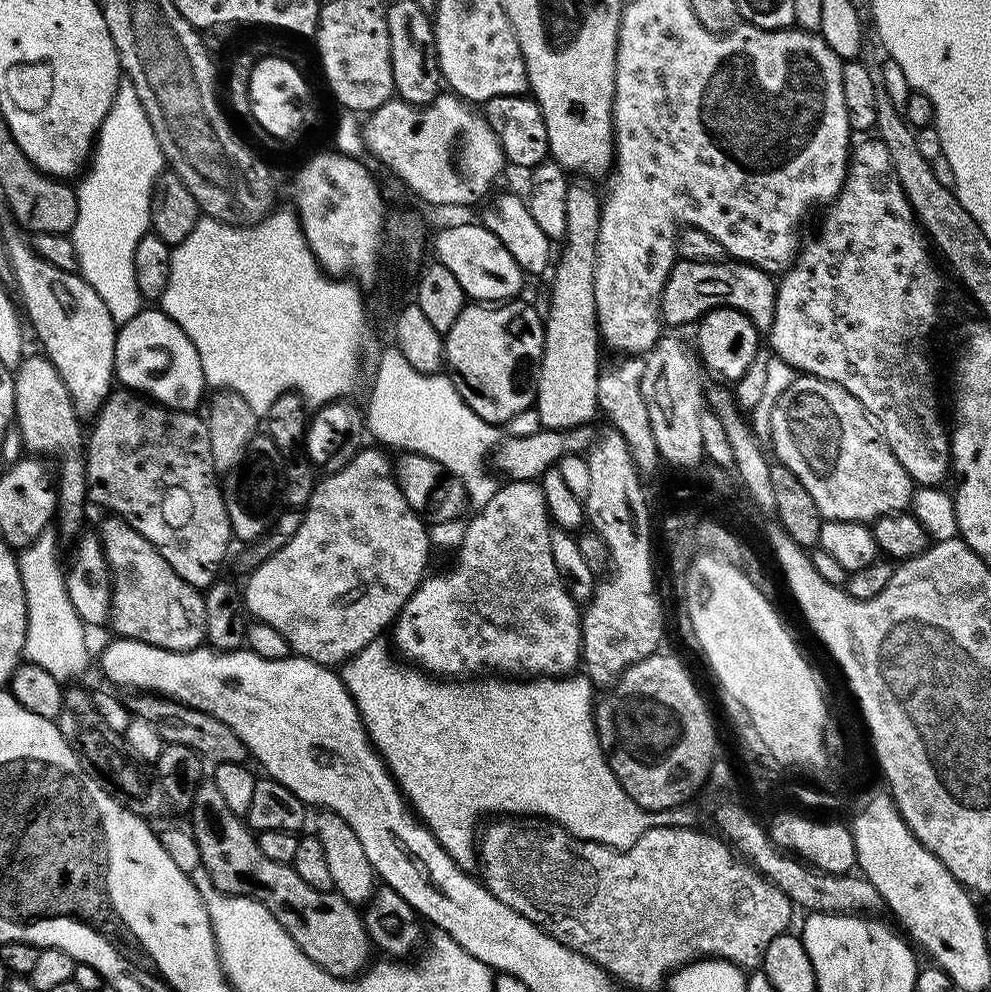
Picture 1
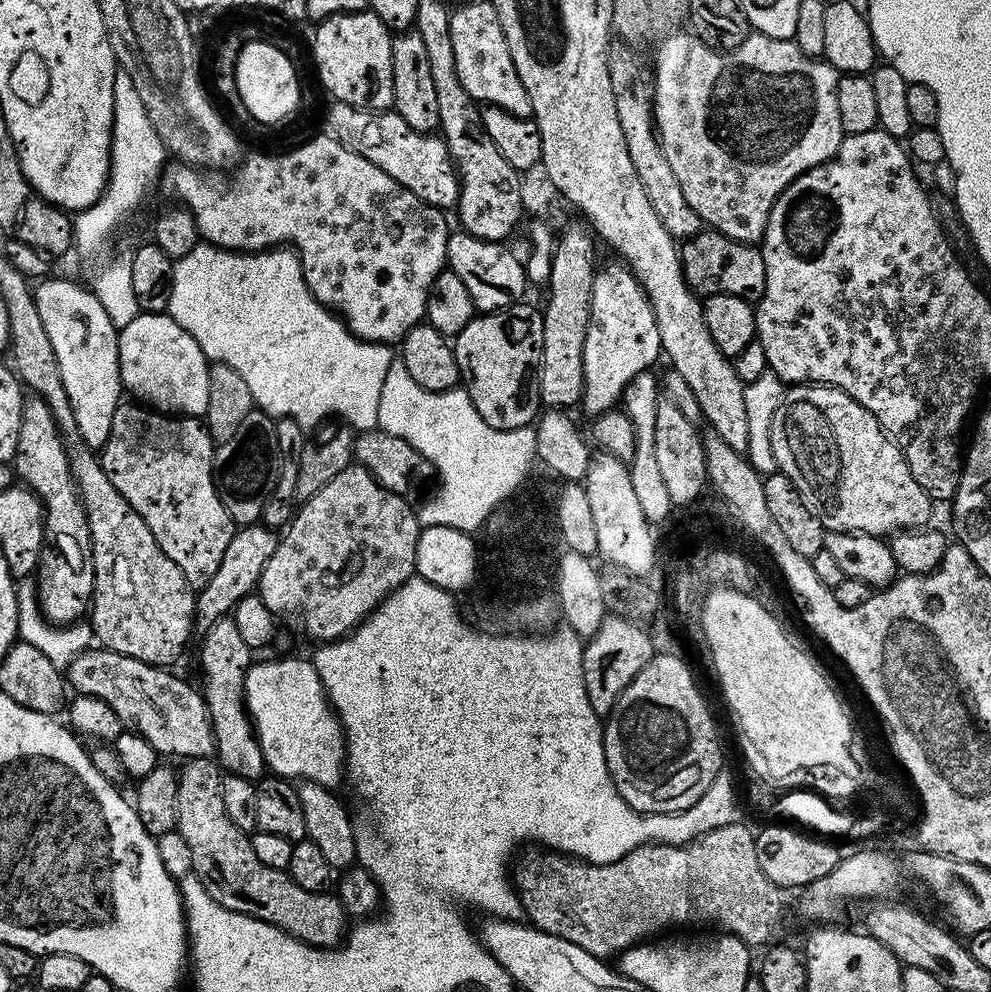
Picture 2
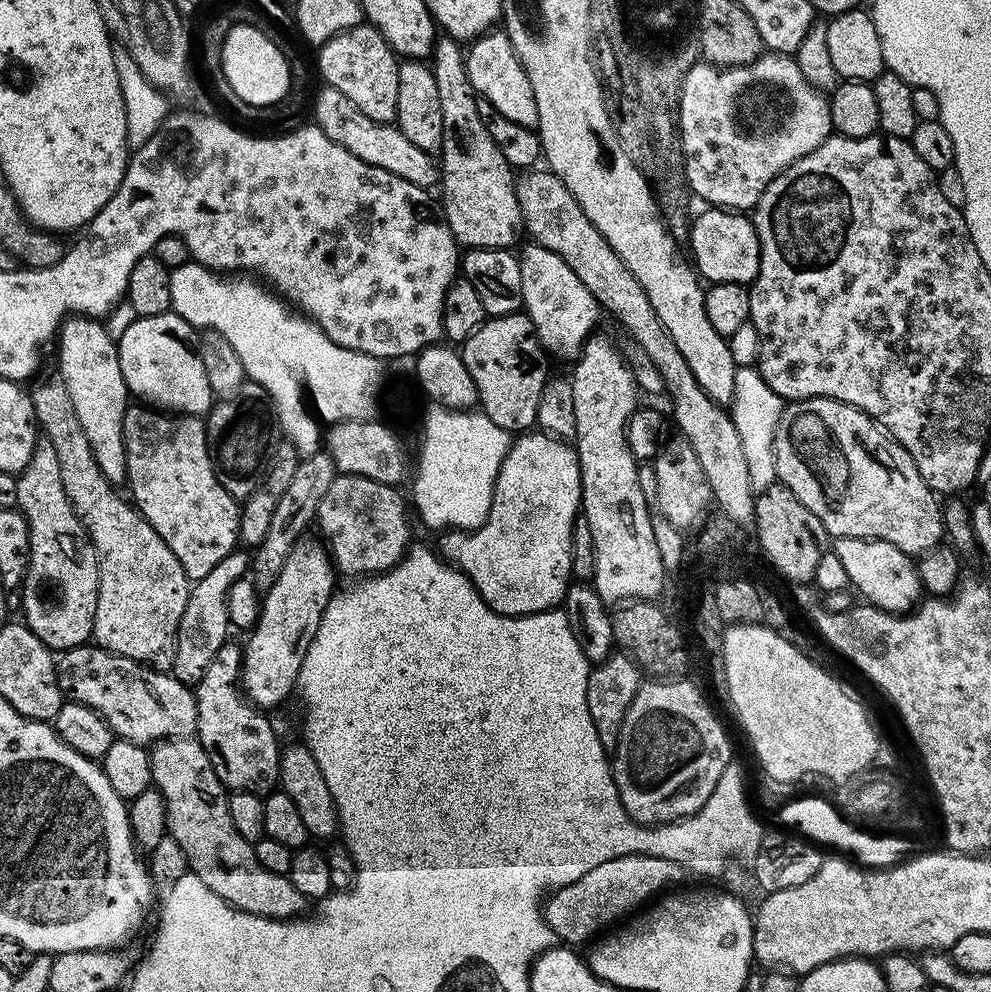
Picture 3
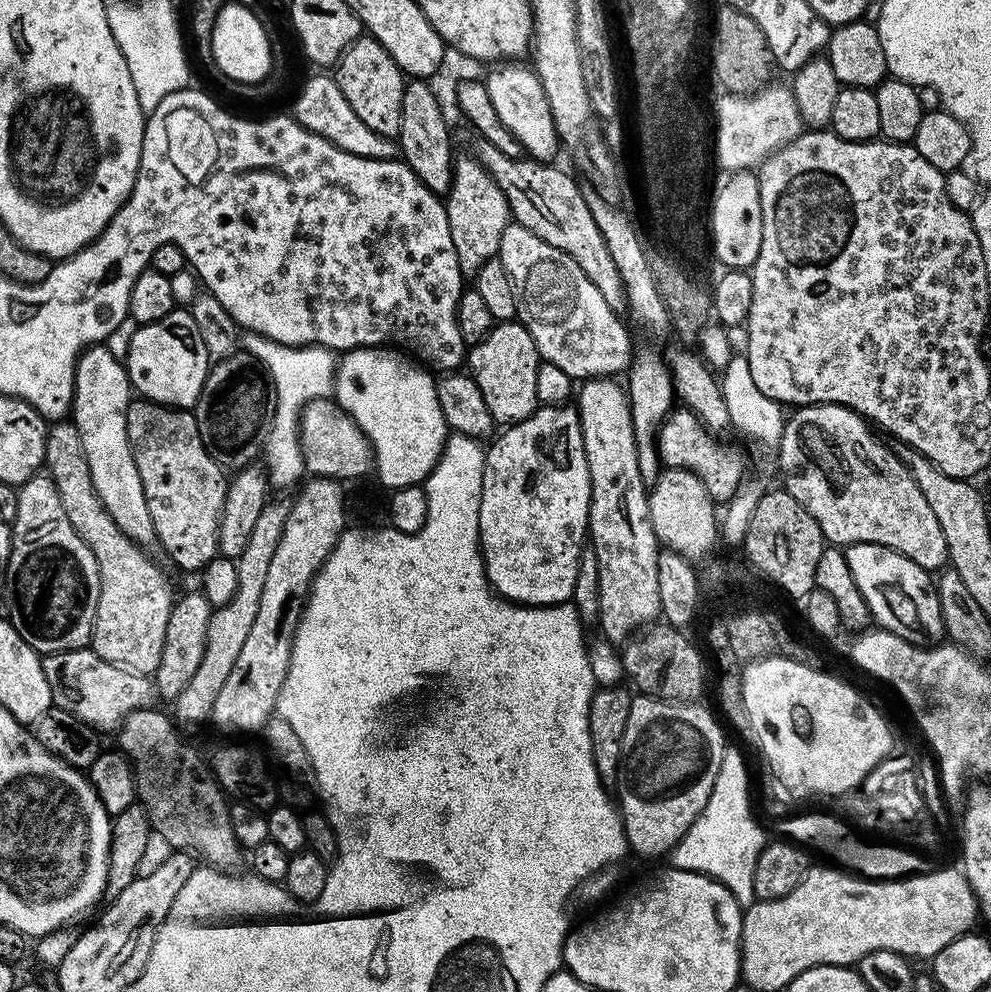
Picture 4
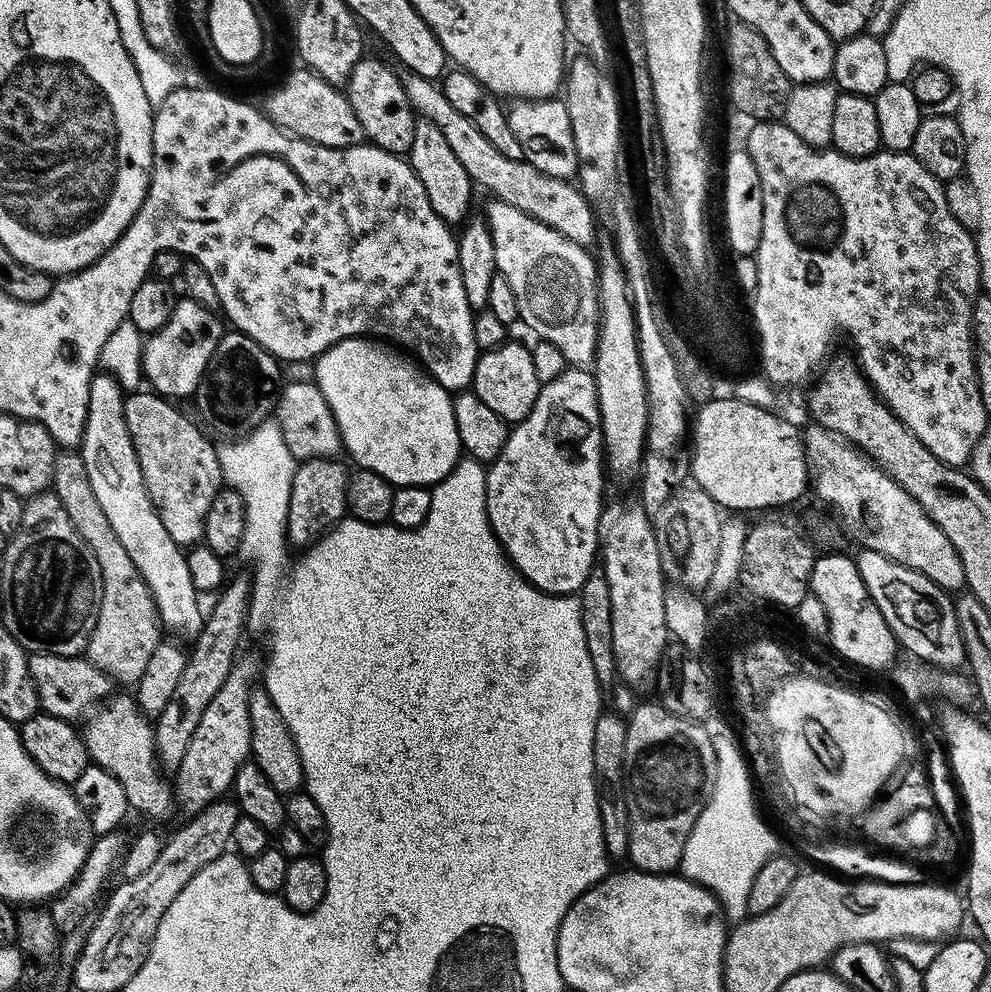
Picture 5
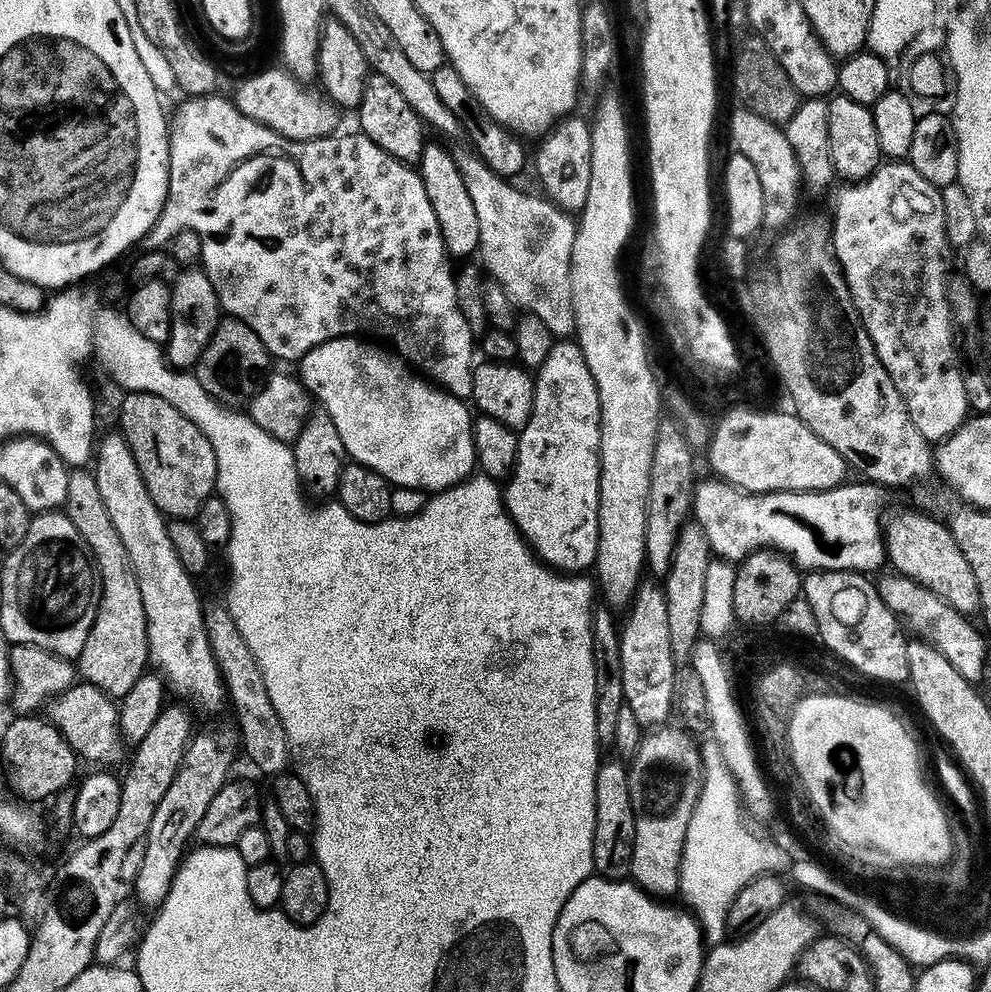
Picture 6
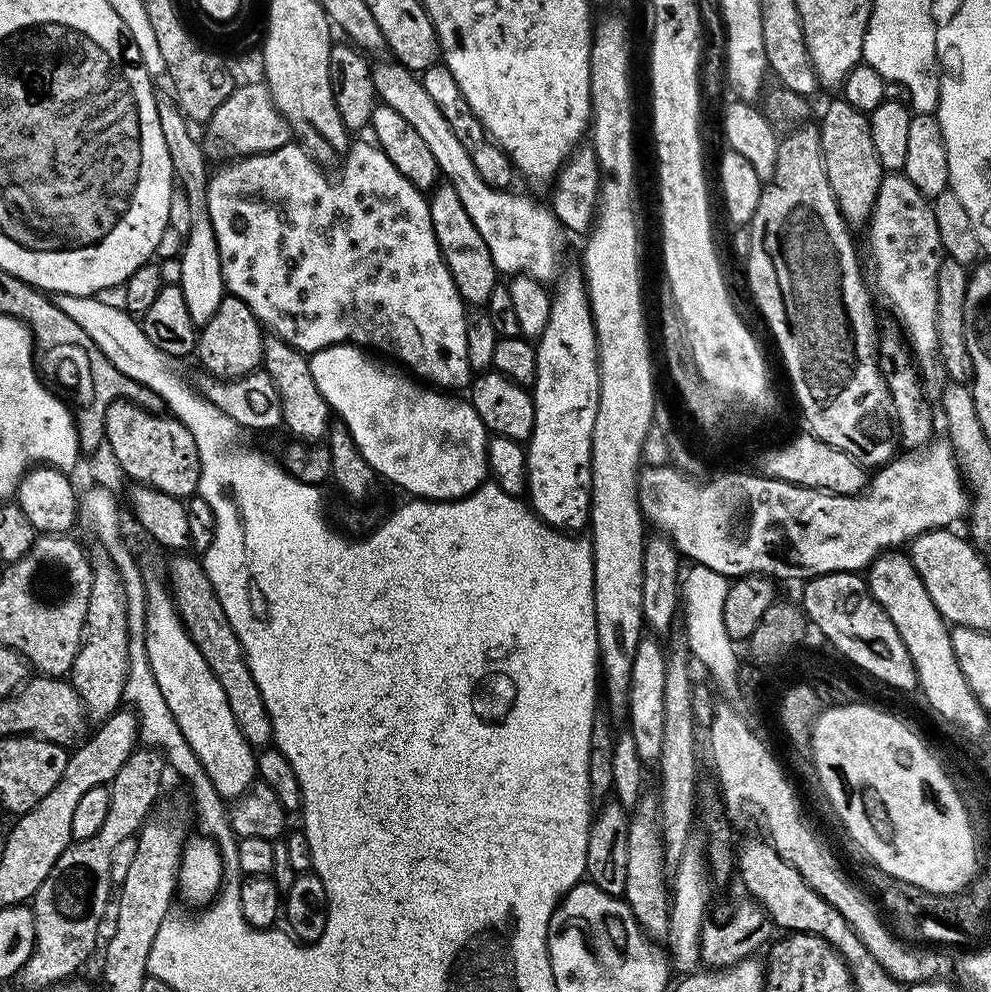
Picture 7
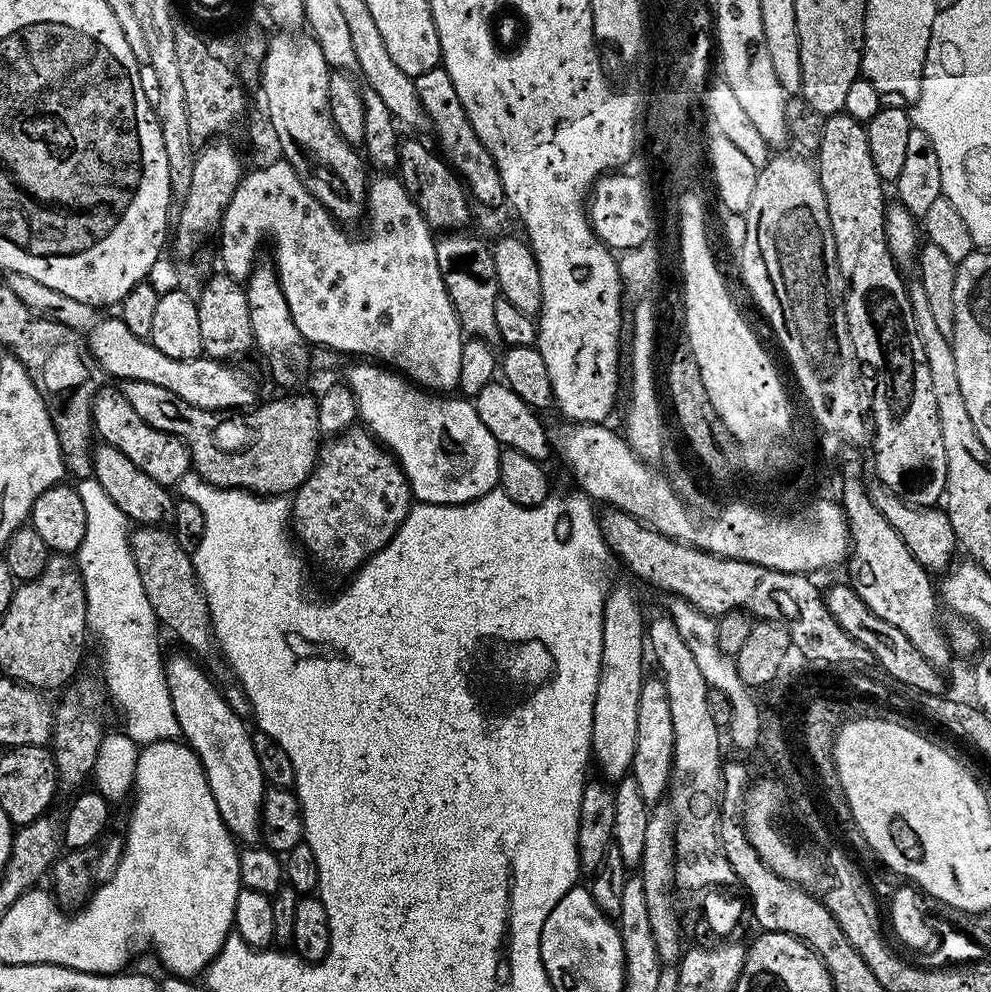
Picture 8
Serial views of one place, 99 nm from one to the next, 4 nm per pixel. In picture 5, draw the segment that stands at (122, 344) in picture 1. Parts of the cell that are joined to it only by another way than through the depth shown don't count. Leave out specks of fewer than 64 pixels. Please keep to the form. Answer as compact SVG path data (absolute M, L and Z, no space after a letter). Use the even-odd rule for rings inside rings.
M187 296L177 299L166 326L151 333L145 341L142 351L143 375L159 395L165 398L176 396L191 397L201 376L213 356L214 348L224 333L224 324L218 320L219 315L204 308L200 303Z

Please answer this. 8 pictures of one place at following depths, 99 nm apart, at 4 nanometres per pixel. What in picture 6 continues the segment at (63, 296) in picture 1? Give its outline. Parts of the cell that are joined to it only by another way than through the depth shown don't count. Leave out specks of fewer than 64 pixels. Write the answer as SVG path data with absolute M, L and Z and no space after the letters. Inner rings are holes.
M119 431L108 432L98 440L94 464L95 460L98 491L102 502L106 502L114 530L118 530L118 538L122 538L122 546L126 546L130 566L138 578L138 590L142 590L151 667L171 691L173 688L181 696L177 696L181 701L192 700L191 707L197 713L216 712L226 704L224 677L210 650L204 625L205 609L200 608L200 596L192 585L194 577L178 562L178 554L170 546L166 517L154 506L146 482L142 482L138 462L134 462L134 454L130 454L130 446Z

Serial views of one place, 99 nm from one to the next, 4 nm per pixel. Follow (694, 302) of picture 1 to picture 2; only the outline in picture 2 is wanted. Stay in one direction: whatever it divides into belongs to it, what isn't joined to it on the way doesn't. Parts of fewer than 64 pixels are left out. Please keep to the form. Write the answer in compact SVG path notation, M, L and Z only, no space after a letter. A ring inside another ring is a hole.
M701 230L685 239L680 248L680 264L689 288L701 297L721 292L755 302L764 292L766 266L759 247L743 244L741 240L731 240L715 230Z

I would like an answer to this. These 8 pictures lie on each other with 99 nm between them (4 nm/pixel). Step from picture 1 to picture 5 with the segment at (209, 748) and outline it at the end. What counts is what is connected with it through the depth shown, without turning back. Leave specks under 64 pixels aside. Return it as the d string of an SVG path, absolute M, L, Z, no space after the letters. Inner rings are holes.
M34 652L29 655L28 669L40 699L40 708L63 720L79 721L107 700L114 688L113 681L108 679L105 672L98 670L98 666L91 664L83 655L59 656L49 652Z

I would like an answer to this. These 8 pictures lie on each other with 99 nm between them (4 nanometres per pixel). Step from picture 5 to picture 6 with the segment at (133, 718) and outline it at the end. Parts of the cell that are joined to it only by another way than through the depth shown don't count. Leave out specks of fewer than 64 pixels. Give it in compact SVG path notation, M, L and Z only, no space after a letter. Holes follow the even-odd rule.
M87 682L71 684L60 696L55 696L46 705L46 719L51 722L70 742L77 757L81 761L93 760L93 765L108 766L111 760L120 756L122 737L118 722L118 704L111 696L107 696L98 686Z

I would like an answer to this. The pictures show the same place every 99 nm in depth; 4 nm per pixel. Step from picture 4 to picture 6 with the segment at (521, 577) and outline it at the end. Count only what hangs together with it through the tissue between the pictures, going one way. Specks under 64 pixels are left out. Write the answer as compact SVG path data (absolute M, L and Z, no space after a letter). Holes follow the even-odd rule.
M564 338L553 343L546 362L535 373L536 393L528 425L519 429L516 465L502 488L504 509L529 548L561 574L591 569L598 550L598 498L600 497L600 399L579 343Z

